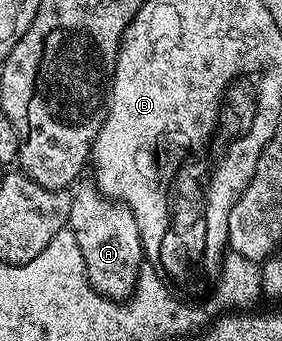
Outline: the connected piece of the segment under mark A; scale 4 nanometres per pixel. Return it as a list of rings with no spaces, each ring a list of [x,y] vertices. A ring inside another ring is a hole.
[[[77,181],[71,191],[72,203],[67,224],[67,229],[74,232],[74,240],[82,252],[84,274],[88,277],[88,283],[104,298],[113,300],[130,298],[136,291],[136,282],[140,279],[140,267],[145,261],[134,212],[130,212],[126,204],[106,197],[96,187],[95,181],[84,181]]]

